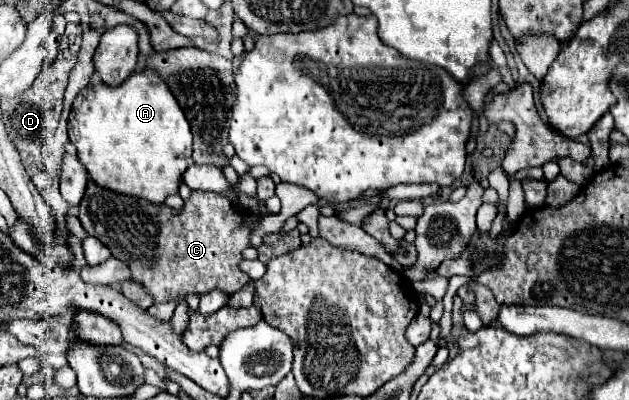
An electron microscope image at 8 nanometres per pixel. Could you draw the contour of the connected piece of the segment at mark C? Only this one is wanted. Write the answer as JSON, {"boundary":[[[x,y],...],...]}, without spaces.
{"boundary":[[[89,180],[79,204],[79,220],[89,236],[101,240],[117,260],[129,266],[131,280],[141,284],[153,296],[153,304],[183,300],[187,294],[207,294],[211,290],[223,290],[227,294],[241,290],[249,280],[239,266],[243,262],[243,250],[251,246],[249,238],[261,224],[261,220],[251,212],[237,212],[233,202],[215,192],[193,192],[191,198],[185,200],[183,208],[175,210],[167,204],[153,204],[143,198],[111,192],[97,186],[93,180]]]}

